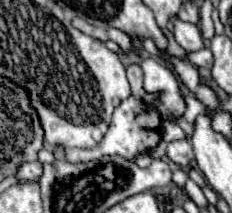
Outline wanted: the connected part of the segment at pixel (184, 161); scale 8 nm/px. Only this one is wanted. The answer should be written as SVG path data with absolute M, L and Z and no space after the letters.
M178 140L178 142L168 142L168 148L166 148L166 156L176 162L178 166L188 166L194 158L194 150L192 150L192 144L190 140Z

